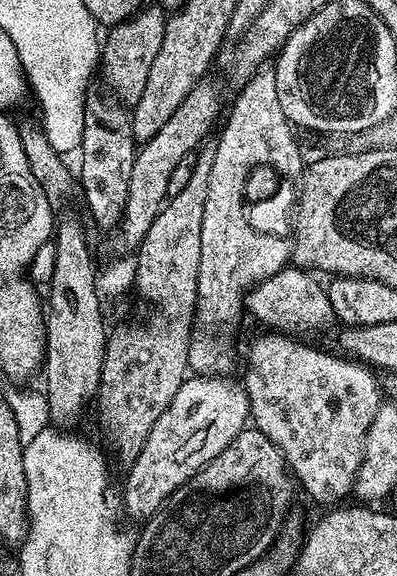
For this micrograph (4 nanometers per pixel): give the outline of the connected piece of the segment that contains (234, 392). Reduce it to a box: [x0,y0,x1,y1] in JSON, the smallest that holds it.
[120,375,250,518]

